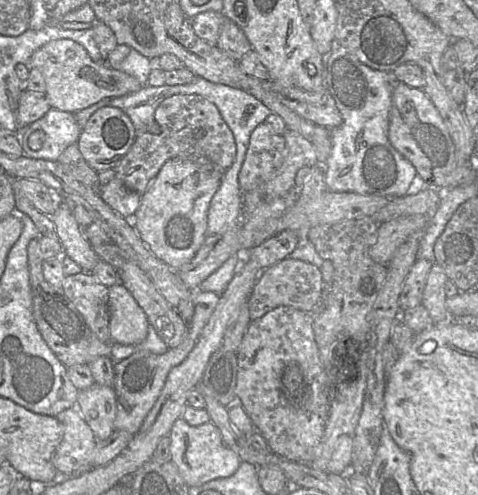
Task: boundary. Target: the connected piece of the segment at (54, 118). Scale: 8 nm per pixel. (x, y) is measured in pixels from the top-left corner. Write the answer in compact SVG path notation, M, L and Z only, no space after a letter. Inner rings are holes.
M50 108L43 117L18 129L17 133L24 156L56 161L69 145L77 143L81 130L74 113ZM36 130L45 133L45 141L39 150L34 151L28 146L28 137Z

